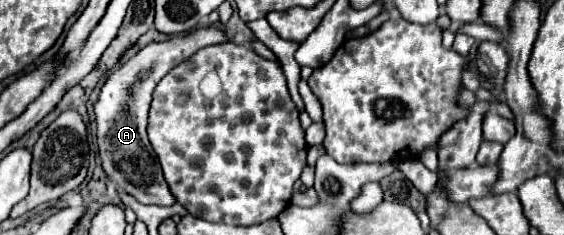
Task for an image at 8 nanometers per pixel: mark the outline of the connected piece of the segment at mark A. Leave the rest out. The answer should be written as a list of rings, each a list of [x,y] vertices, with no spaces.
[[[199,28],[189,34],[171,36],[163,42],[153,42],[139,50],[129,62],[125,62],[117,72],[113,72],[101,88],[99,100],[95,102],[97,116],[97,142],[101,152],[103,170],[109,178],[117,180],[119,188],[135,196],[141,204],[173,206],[177,200],[163,178],[157,154],[153,152],[147,138],[147,112],[151,104],[151,94],[159,80],[181,60],[187,60],[197,50],[209,44],[221,44],[225,34],[217,28]]]

